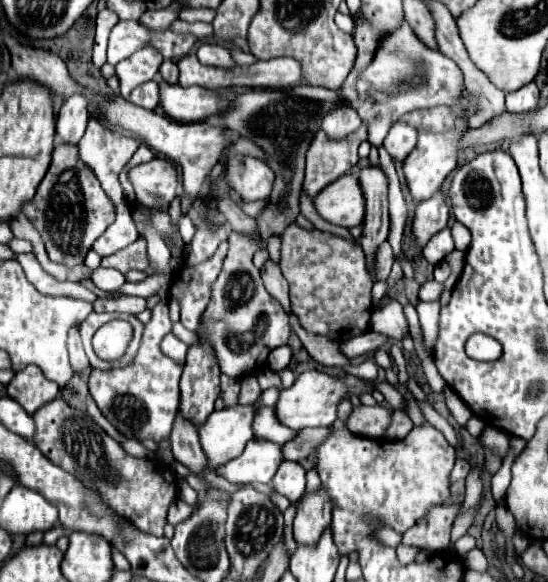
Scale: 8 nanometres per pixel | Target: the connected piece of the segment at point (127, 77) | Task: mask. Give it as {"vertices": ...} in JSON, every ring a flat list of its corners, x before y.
{"vertices":[[147,44,143,50,137,50,133,56,119,62,115,66,117,76,119,76,119,94,127,98,133,88,137,88,143,82,153,80,155,74,159,72,161,62,163,62,161,52,157,52,157,48,151,48]]}

